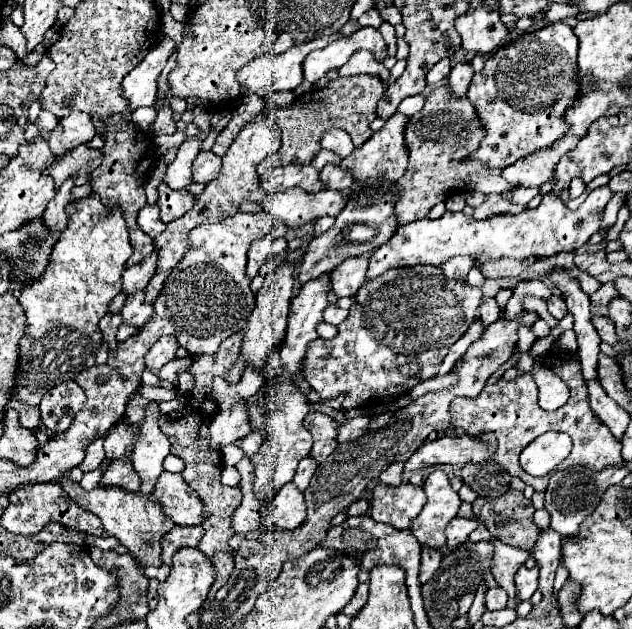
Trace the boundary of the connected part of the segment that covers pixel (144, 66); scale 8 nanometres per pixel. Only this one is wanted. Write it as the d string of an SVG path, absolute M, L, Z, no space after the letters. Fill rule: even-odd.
M162 37L152 49L150 53L124 77L122 81L122 89L124 95L130 99L130 109L138 109L138 107L150 107L154 105L156 99L156 79L160 75L160 71L164 69L166 61L170 59L170 55L174 53L176 43L170 37Z

